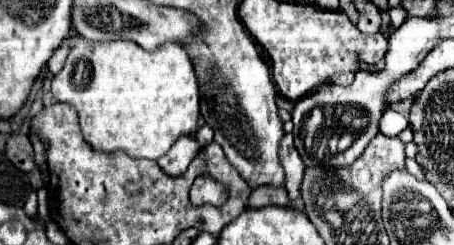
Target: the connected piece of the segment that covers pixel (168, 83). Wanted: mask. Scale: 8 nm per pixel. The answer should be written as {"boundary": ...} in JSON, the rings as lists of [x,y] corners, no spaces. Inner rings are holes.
{"boundary":[[[80,39],[68,53],[64,69],[52,79],[52,95],[76,107],[84,139],[100,151],[126,151],[136,159],[162,157],[178,137],[194,135],[200,119],[200,91],[194,63],[186,49],[178,43],[166,43],[164,51],[146,51],[138,43],[118,41],[88,41]]]}

